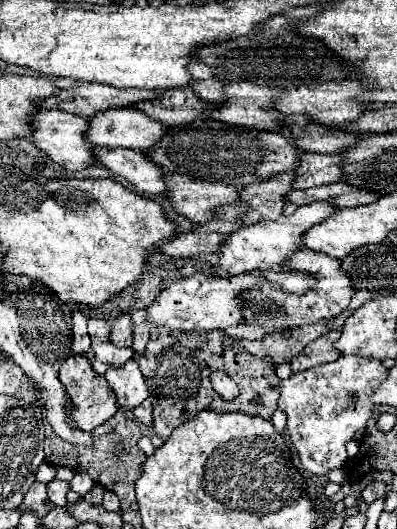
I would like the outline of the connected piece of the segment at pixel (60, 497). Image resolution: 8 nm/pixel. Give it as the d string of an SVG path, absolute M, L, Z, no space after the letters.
M51 480L47 484L47 494L49 494L49 500L55 504L55 506L65 506L67 504L67 494L69 490L69 482L63 482L63 480Z

